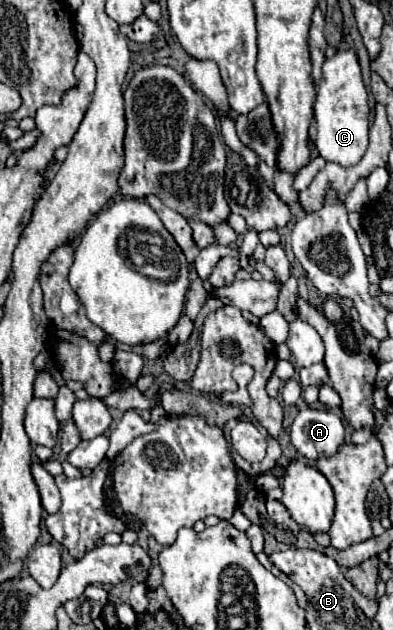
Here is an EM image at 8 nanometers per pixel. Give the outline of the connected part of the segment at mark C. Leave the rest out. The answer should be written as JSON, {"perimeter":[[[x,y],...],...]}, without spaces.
{"perimeter":[[[354,50],[336,52],[334,58],[324,62],[324,74],[322,80],[318,82],[318,98],[314,104],[314,118],[316,118],[314,144],[318,154],[324,156],[328,162],[336,162],[340,166],[358,164],[368,146],[368,126],[370,126],[368,114],[370,108],[356,52]]]}

